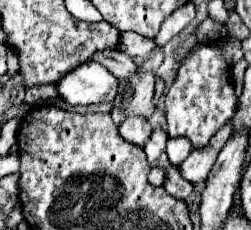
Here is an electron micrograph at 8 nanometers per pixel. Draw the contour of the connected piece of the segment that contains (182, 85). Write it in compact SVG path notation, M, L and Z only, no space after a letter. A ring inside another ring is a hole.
M211 43L195 45L181 61L179 73L165 95L167 133L169 137L187 137L195 147L203 147L219 127L235 113L235 89L231 67L223 61L221 51Z

